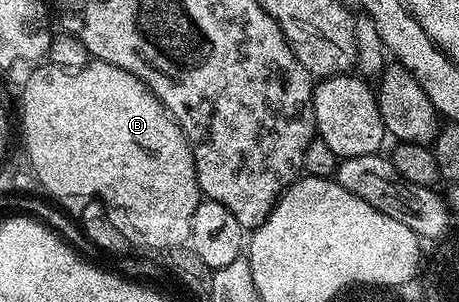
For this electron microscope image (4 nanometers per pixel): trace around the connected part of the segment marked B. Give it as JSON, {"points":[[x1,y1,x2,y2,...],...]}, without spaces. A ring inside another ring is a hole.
{"points":[[90,61,77,71,65,71,62,67,52,65,37,65,33,69,29,80,25,83,25,88,21,91,21,131,25,134,25,151,29,154,30,165,33,166,32,174,35,179,35,174,37,174,42,189,50,191,53,195,58,195,61,199,73,199,76,195,83,195,82,197,100,200,103,204,113,203,113,207,117,207,117,211,121,211,121,223,125,223,125,231,133,231,133,235,141,235,141,239,145,239,145,244,172,243,174,247,188,244,191,233,191,217,195,217,195,209,203,198,197,180,193,150,185,139,181,127,166,111,165,106,153,96,149,86,143,81,139,81,131,73,127,73,127,69,119,69,115,65,100,61]]}

